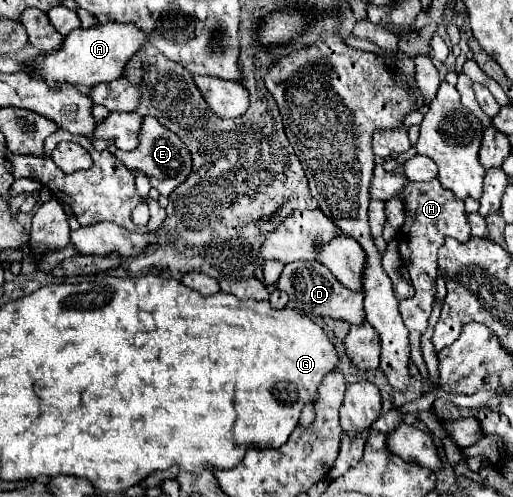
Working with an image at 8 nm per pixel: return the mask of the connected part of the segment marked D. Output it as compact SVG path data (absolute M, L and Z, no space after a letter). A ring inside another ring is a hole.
M299 261L289 263L283 269L281 279L277 281L277 287L289 295L289 307L305 311L305 315L315 317L331 317L339 321L347 321L349 325L361 325L365 321L363 313L363 293L355 293L347 289L325 265L319 261ZM309 269L309 273L307 273Z

